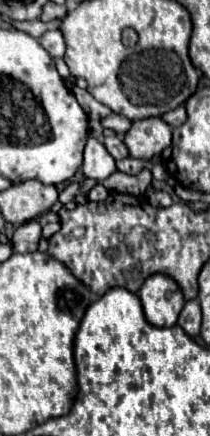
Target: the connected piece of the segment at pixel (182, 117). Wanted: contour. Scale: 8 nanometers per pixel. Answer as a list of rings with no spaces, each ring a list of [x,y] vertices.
[[[179,105],[179,107],[175,107],[173,111],[169,111],[169,113],[165,113],[165,117],[163,117],[171,127],[179,127],[179,125],[183,125],[185,121],[187,121],[187,111],[185,111],[185,105]]]

